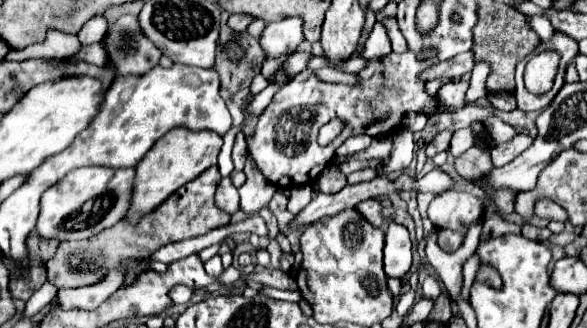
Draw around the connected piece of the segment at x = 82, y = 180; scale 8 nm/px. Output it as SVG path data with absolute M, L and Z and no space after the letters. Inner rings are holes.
M82 167L70 171L64 179L60 179L60 183L44 191L36 231L42 237L56 237L64 241L64 239L88 239L116 225L128 213L132 197L132 179L134 167L120 169Z

